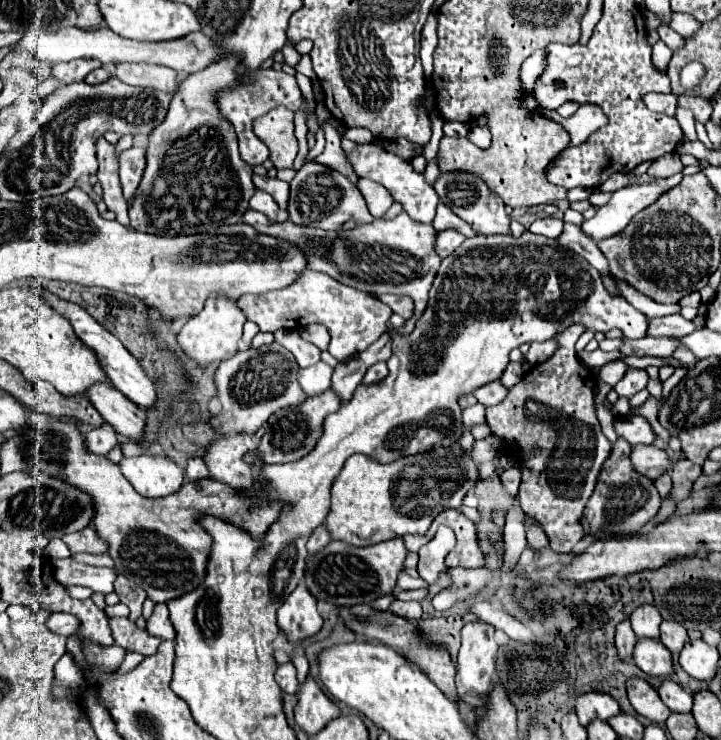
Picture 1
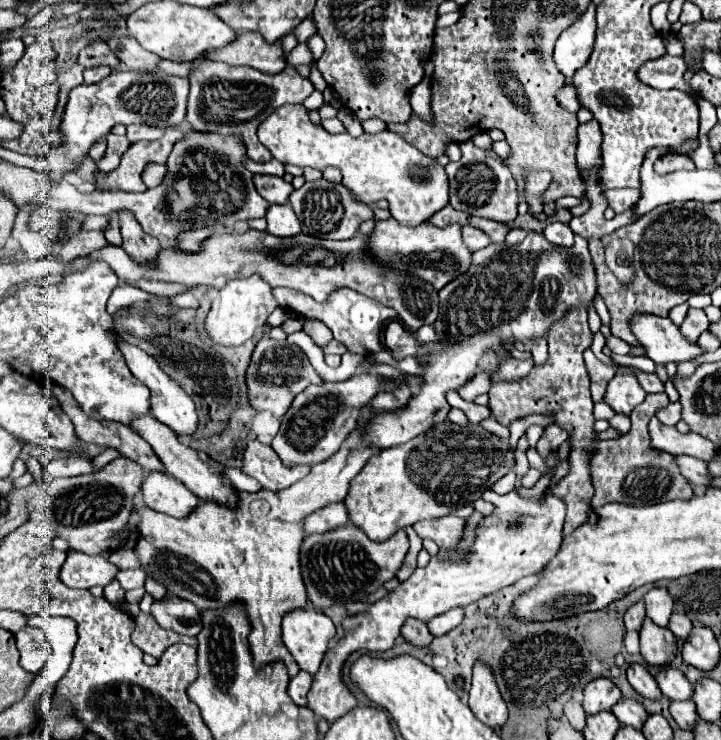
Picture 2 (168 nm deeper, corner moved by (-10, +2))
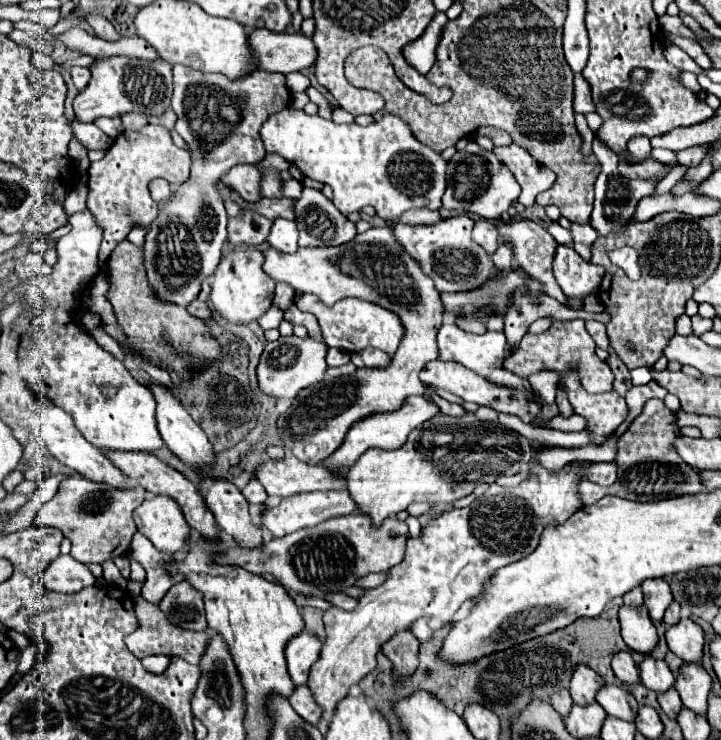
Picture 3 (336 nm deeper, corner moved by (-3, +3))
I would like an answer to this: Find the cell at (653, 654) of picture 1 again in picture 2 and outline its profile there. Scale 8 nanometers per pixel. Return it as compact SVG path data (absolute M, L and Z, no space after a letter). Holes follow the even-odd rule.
M644 620L640 630L640 652L650 666L668 666L676 656L676 636L668 628Z

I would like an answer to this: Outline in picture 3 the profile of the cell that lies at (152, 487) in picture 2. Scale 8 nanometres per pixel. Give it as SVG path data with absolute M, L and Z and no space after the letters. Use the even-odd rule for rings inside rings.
M151 495L151 499L143 501L135 509L133 519L139 533L145 535L161 553L175 555L187 547L191 529L173 499Z

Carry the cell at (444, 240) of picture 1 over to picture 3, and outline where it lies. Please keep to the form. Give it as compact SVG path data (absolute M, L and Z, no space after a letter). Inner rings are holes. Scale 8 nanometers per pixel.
M477 219L477 221L475 221L473 239L475 239L489 255L493 255L493 253L497 251L497 247L501 245L501 237L497 235L495 223L485 221L485 219Z

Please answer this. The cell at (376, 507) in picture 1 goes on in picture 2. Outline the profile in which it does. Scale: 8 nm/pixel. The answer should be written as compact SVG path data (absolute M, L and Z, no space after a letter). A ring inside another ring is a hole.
M450 420L436 424L426 434L416 436L408 444L392 446L380 450L380 454L372 456L358 476L352 478L350 490L344 498L344 506L348 510L348 518L354 526L362 528L362 532L374 540L384 542L394 532L406 526L414 526L424 518L442 518L454 514L458 508L476 502L484 490L488 490L496 480L500 480L514 466L514 456L508 440L500 440L486 432L482 426L458 426Z

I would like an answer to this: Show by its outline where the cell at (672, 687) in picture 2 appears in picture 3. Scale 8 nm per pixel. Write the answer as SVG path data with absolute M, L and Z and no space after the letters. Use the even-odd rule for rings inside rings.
M649 655L639 663L639 677L647 689L653 689L657 693L671 689L675 683L675 677L669 671L667 663L663 659L653 659Z

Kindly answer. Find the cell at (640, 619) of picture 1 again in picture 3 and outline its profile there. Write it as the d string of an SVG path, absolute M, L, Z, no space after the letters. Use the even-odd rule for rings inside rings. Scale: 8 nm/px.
M645 579L641 583L643 595L645 595L645 607L649 609L649 615L653 621L663 619L665 609L673 601L671 597L671 587L663 579Z

